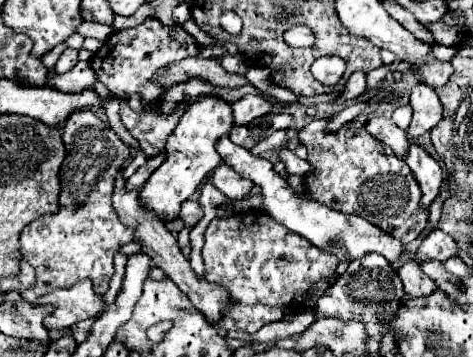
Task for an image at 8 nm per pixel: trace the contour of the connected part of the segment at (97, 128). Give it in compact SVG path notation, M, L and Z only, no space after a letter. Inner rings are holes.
M89 110L73 112L73 116L69 116L63 126L63 144L67 156L59 170L59 210L33 220L19 236L21 256L25 256L37 272L37 284L21 292L21 298L27 302L35 302L51 290L71 288L77 280L85 278L93 282L97 294L105 294L109 290L109 280L115 274L115 252L133 240L133 228L125 228L111 208L115 178L129 162L133 148L125 144L107 122Z

